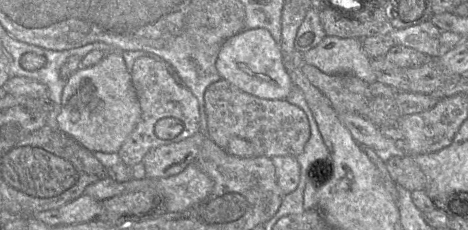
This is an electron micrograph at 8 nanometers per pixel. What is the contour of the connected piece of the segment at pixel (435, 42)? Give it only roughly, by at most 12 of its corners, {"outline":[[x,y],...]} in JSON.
{"outline":[[430,20],[406,29],[390,27],[395,45],[429,58],[439,54],[441,31]]}

